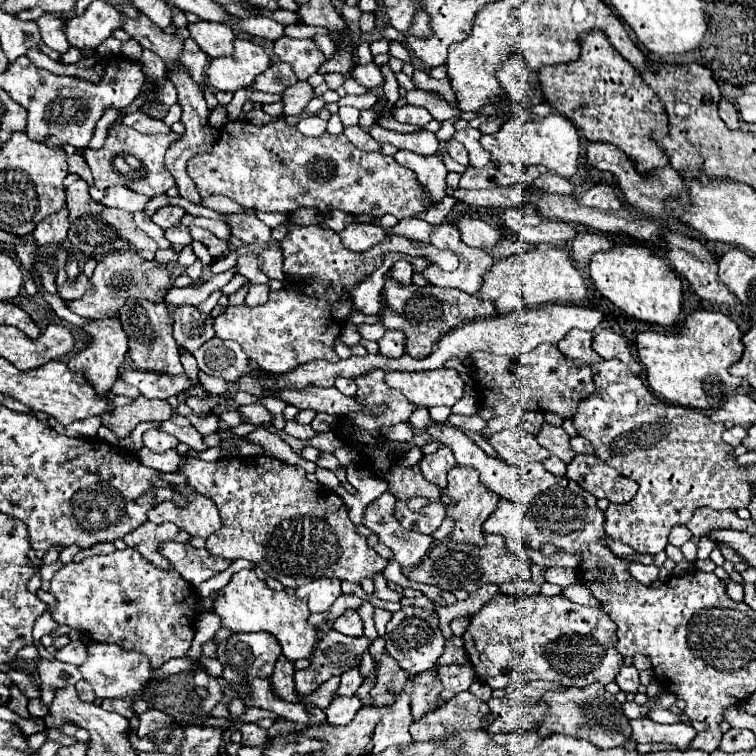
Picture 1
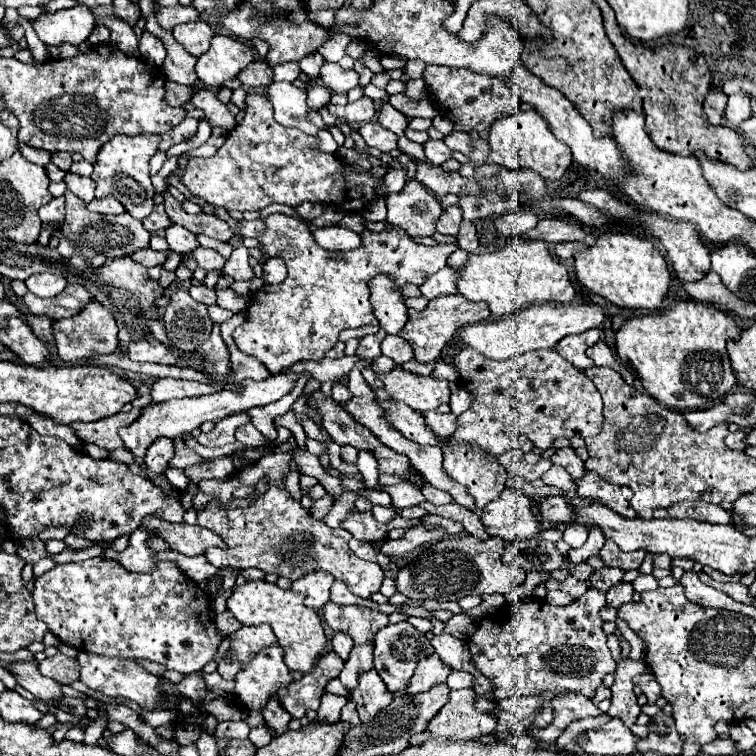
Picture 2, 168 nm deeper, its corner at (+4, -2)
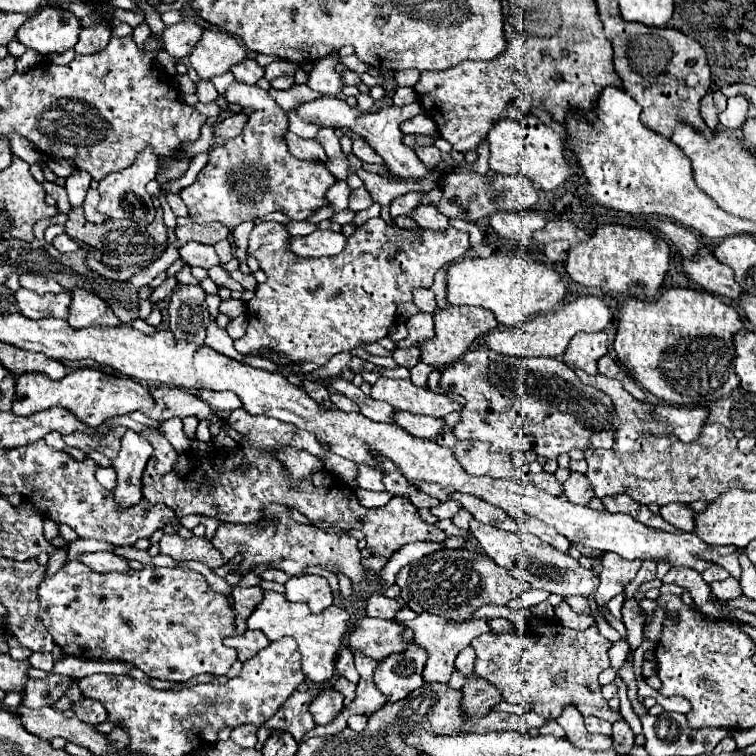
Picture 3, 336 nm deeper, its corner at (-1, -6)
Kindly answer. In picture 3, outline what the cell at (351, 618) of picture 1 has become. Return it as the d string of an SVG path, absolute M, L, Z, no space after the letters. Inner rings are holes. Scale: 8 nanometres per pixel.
M341 648L341 652L339 652L337 674L343 676L343 678L347 678L353 684L359 682L359 676L357 676L357 670L355 670L355 664L353 664L353 654L351 654L349 648Z

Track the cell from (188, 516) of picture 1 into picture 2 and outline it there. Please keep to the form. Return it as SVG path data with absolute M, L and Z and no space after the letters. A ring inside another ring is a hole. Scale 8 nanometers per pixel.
M144 516L142 524L148 530L158 530L160 538L164 538L172 550L186 556L204 554L204 550L210 546L224 548L222 538L214 530L198 526L198 524L174 524L158 516Z

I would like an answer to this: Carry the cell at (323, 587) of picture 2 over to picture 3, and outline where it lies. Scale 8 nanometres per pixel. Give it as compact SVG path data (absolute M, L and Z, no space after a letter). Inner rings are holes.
M293 576L285 584L285 598L289 602L305 602L315 614L333 604L333 594L323 576Z

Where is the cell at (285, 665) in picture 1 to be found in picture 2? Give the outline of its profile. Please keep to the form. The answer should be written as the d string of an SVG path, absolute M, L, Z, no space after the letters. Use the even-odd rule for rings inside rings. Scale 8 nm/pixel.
M270 696L268 704L266 704L264 710L262 710L262 716L264 716L264 720L266 720L266 726L268 726L270 730L274 730L276 734L286 732L288 722L292 720L292 716L290 716L284 708L280 708L280 706L282 706L282 704L280 704L278 696Z

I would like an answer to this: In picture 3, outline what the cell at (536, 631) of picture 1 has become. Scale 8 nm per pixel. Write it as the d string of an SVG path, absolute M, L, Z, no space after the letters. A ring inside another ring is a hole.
M537 626L527 634L493 634L487 632L485 636L479 636L477 640L473 640L471 644L475 648L475 672L477 676L489 676L489 680L493 680L493 684L497 684L497 688L501 688L503 696L507 702L511 704L523 704L529 702L533 704L533 710L545 718L557 718L561 714L561 708L565 708L565 704L569 704L569 700L573 700L573 704L577 704L579 712L583 716L597 716L601 720L607 722L617 722L621 720L619 710L611 710L607 700L601 696L599 688L599 680L597 676L609 668L609 654L607 650L611 648L611 642L607 638L603 638L599 634L599 630L595 626L591 626L585 632L577 632L577 630L569 630L563 626Z

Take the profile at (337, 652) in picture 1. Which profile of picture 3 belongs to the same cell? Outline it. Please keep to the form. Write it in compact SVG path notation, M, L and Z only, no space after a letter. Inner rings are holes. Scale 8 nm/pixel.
M309 688L307 692L293 692L287 702L277 710L277 714L267 720L263 726L277 732L291 734L297 742L305 740L305 734L315 728L313 716L309 716L309 700L317 694L319 688Z

